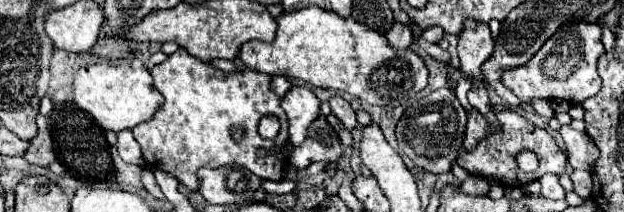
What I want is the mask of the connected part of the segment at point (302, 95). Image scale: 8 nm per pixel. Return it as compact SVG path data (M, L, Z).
M292 87L282 97L282 109L290 123L290 141L298 147L308 133L308 125L320 115L320 101L306 87Z

